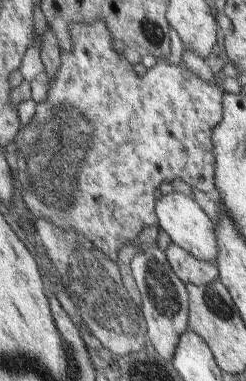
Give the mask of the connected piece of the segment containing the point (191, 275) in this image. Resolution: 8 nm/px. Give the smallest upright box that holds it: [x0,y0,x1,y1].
[164,242,218,286]

